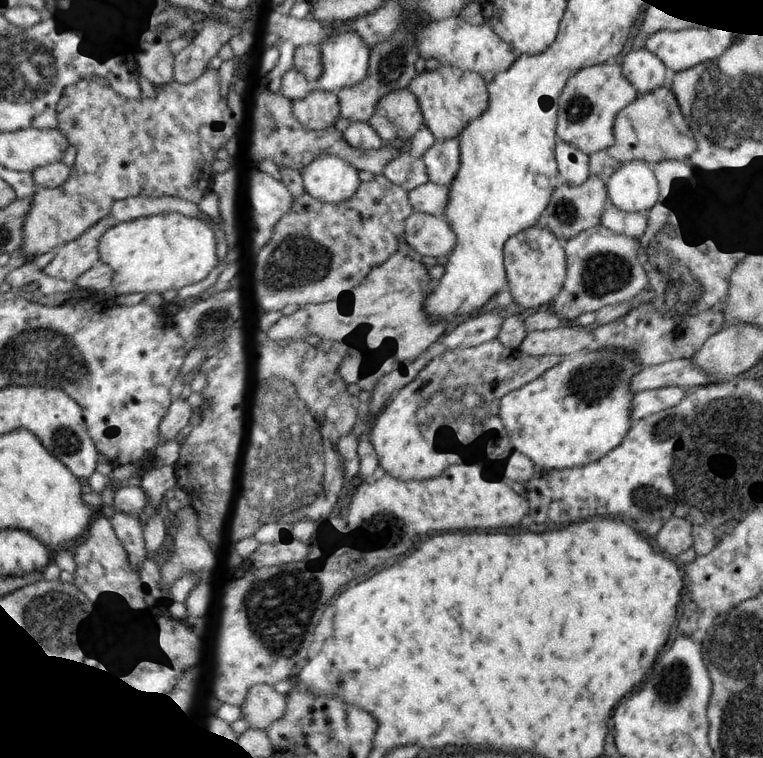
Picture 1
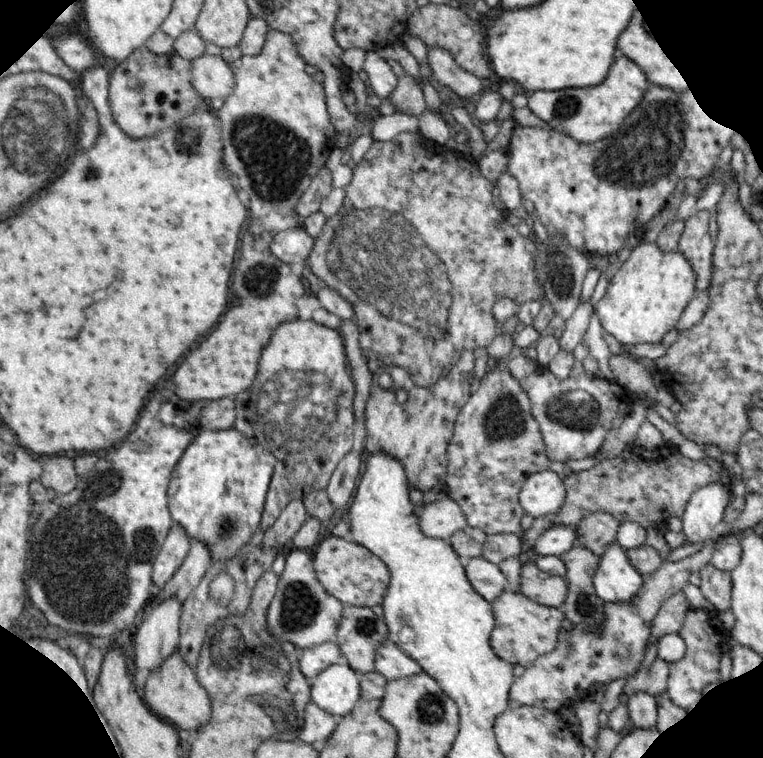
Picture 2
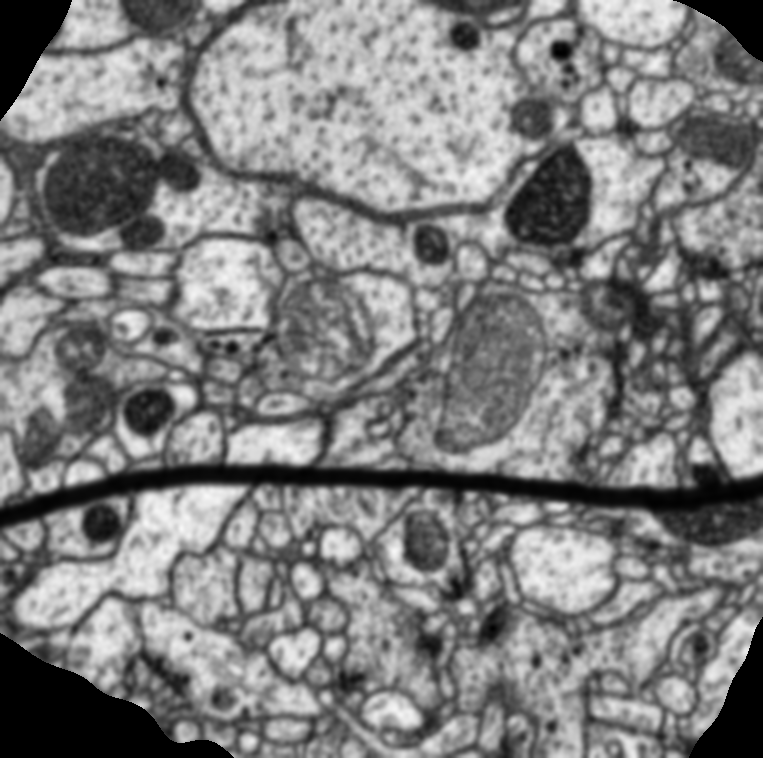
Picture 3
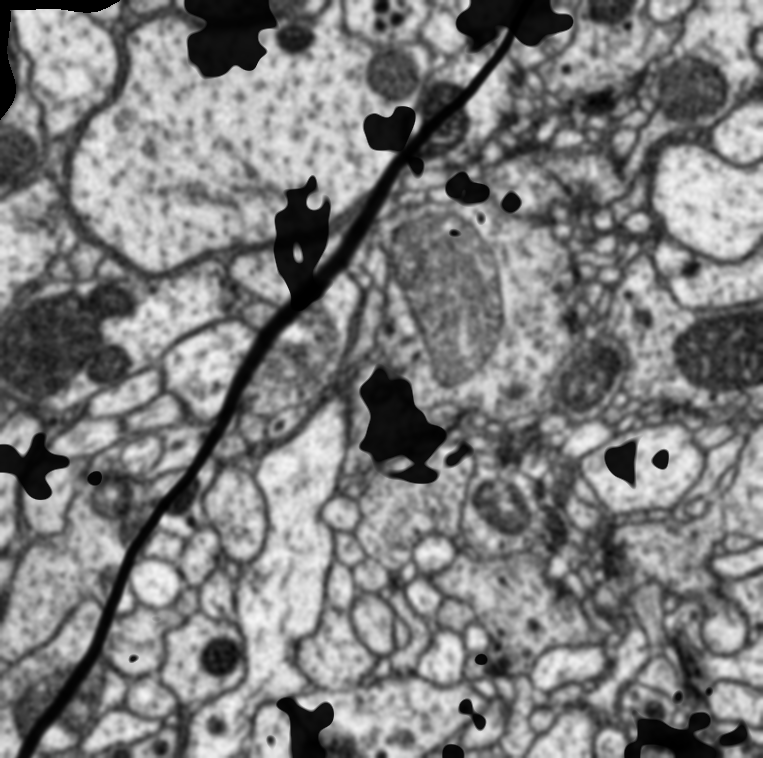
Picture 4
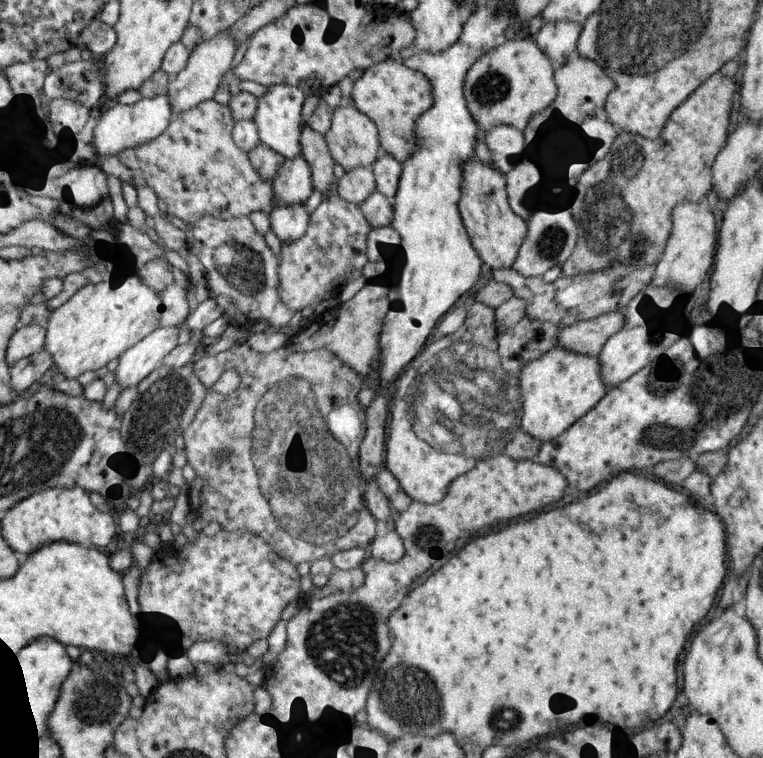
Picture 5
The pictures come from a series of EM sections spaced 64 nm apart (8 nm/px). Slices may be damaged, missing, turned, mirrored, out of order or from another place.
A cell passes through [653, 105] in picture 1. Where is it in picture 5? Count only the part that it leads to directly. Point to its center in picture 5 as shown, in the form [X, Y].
[579, 86]

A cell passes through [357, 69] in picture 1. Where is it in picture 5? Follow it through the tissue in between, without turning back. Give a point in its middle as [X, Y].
[277, 117]

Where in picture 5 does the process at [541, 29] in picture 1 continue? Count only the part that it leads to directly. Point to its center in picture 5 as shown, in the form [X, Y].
[436, 22]

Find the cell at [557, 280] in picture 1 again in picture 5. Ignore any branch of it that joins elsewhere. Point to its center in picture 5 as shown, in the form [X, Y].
[494, 231]

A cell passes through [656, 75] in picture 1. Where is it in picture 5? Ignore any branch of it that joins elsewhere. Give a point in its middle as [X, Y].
[555, 38]

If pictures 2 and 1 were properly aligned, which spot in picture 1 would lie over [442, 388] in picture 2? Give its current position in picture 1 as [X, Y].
[321, 327]

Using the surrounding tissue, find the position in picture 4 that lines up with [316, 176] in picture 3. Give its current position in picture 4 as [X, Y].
[236, 239]

